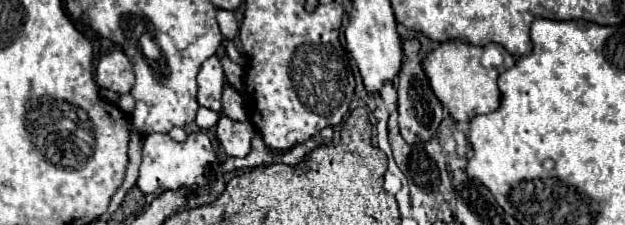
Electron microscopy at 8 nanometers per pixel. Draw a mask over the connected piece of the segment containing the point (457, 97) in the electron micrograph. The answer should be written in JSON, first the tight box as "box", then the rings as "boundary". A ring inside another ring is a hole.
{"box":[425,40,501,122],"boundary":[[[449,40],[425,58],[425,74],[429,74],[429,84],[433,86],[437,98],[441,98],[441,102],[449,108],[451,118],[457,122],[469,122],[475,116],[493,112],[501,106],[501,90],[497,86],[501,68],[483,68],[481,54],[483,46]]]}

